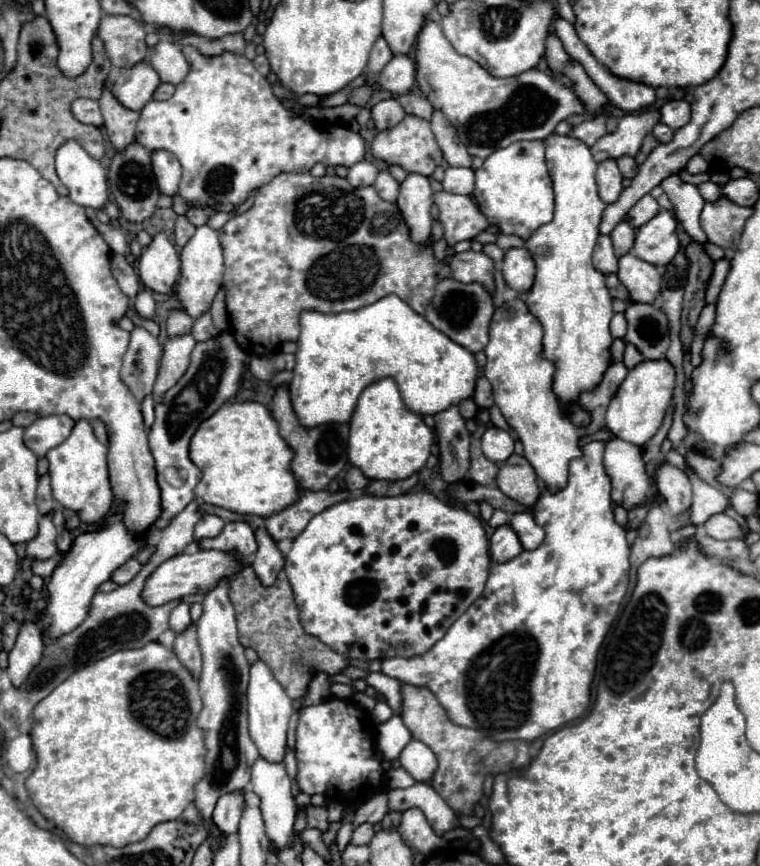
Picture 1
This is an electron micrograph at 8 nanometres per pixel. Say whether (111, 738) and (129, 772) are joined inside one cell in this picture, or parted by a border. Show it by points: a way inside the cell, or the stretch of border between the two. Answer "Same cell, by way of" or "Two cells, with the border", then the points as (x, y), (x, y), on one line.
Same cell, by way of (116, 756)

